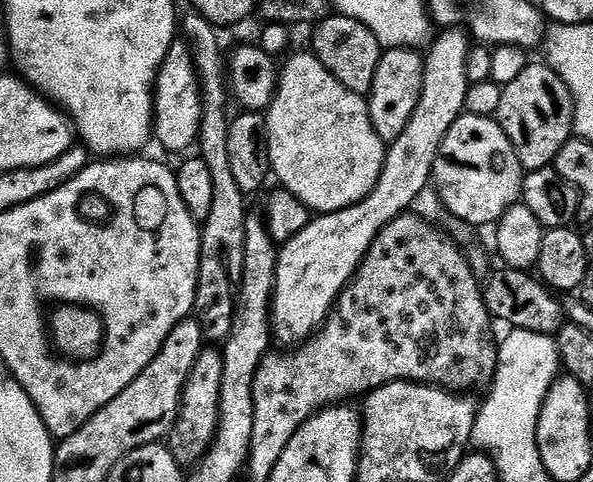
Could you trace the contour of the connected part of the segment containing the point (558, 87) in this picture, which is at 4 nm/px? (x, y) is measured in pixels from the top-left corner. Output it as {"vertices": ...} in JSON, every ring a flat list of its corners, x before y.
{"vertices":[[529,64,522,72,522,76,518,76,518,80,503,87,501,103,494,118,506,132,520,165,528,172,549,169,555,163,558,152,567,144,568,139,573,137,576,125,570,88,566,88,564,81,547,64,540,64,540,66]]}

